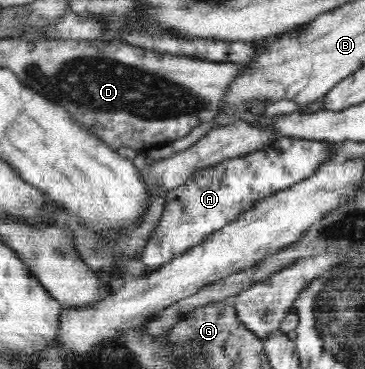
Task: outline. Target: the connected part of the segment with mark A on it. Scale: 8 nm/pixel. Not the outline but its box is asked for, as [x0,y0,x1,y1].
[140,136,329,269]

